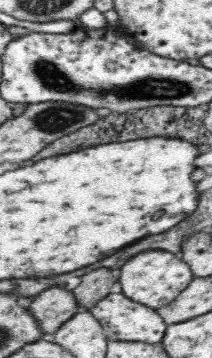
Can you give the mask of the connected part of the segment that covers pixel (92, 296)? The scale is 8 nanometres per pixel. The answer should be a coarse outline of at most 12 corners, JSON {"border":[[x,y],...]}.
{"border":[[100,268],[82,276],[72,290],[76,302],[92,308],[110,294],[116,278]]}

